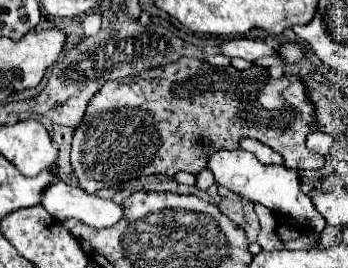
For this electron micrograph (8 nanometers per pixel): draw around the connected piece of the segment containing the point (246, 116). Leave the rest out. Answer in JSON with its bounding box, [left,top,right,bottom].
[71,58,325,192]

